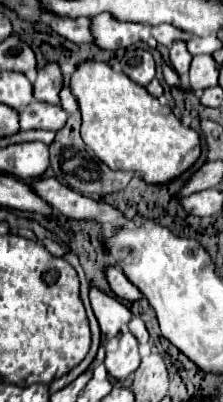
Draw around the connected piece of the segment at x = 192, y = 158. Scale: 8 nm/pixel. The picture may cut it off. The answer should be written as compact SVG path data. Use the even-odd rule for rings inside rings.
M96 60L80 62L70 78L70 92L76 96L80 112L82 112L80 134L82 134L84 144L92 148L96 156L104 164L108 164L112 170L138 170L142 172L146 182L164 184L180 176L182 172L186 172L200 156L198 132L182 126L168 106L160 104L160 100L150 96L144 86L134 84L128 76L122 74L122 71L118 71L106 62L96 62Z

